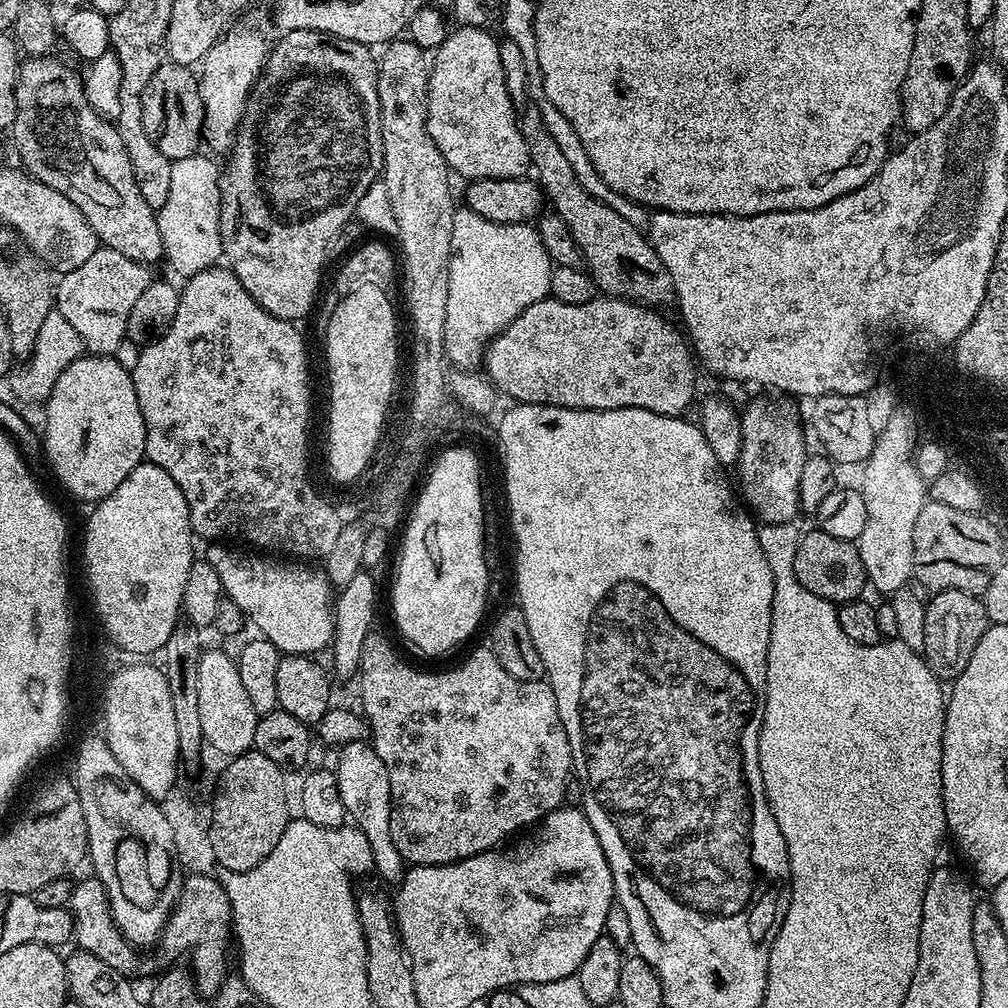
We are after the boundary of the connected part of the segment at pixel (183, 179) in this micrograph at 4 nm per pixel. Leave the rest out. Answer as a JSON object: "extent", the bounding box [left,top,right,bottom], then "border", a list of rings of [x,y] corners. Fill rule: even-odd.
{"extent":[156,154,221,278],"border":[[[197,154],[178,158],[170,166],[170,194],[156,212],[158,231],[164,247],[163,259],[180,275],[187,278],[221,263],[220,174],[221,169],[211,155]]]}

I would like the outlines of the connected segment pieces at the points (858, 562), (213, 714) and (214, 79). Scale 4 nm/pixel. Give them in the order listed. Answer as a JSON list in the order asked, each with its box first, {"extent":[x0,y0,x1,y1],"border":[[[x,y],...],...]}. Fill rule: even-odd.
[{"extent":[794,530,866,606],"border":[[[819,530],[805,531],[798,542],[798,554],[794,554],[794,574],[798,582],[810,594],[818,594],[818,598],[831,600],[839,606],[859,600],[865,595],[866,577],[859,547],[851,540],[834,538]]]},{"extent":[198,648,257,758],"border":[[[212,648],[201,651],[198,662],[198,714],[202,718],[202,734],[209,749],[221,752],[224,758],[241,756],[254,742],[257,715],[250,698],[238,678],[236,661],[230,655]]]},{"extent":[198,28,270,153],"border":[[[236,28],[225,31],[217,40],[216,45],[204,55],[204,59],[198,68],[200,81],[200,97],[204,103],[204,134],[203,143],[213,148],[211,151],[227,153],[231,149],[242,123],[242,117],[246,111],[246,105],[250,99],[250,93],[256,86],[260,74],[264,70],[264,62],[270,51],[270,40],[267,40],[256,28]]]}]

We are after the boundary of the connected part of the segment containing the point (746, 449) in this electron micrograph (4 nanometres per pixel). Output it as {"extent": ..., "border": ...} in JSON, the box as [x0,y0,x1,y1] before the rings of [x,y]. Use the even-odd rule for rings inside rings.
{"extent":[734,398,810,524],"border":[[[788,398],[776,399],[780,400],[752,400],[742,408],[742,450],[736,459],[734,471],[740,479],[739,495],[757,521],[791,524],[798,516],[798,474],[802,474],[802,466],[810,454],[810,448],[804,445],[806,428],[800,425],[800,416],[791,404],[793,401]]]}

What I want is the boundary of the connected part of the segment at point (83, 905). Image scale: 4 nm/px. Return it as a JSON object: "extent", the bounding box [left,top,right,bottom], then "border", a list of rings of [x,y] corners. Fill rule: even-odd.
{"extent":[66,878,155,978],"border":[[[89,878],[89,880],[79,881],[77,879],[72,885],[72,896],[66,907],[72,913],[74,944],[79,951],[94,954],[94,958],[102,958],[102,962],[106,962],[106,966],[114,966],[114,970],[118,970],[129,978],[136,978],[139,972],[155,970],[155,962],[152,960],[144,961],[136,953],[139,951],[120,935],[108,909],[108,895],[99,880]]]}

